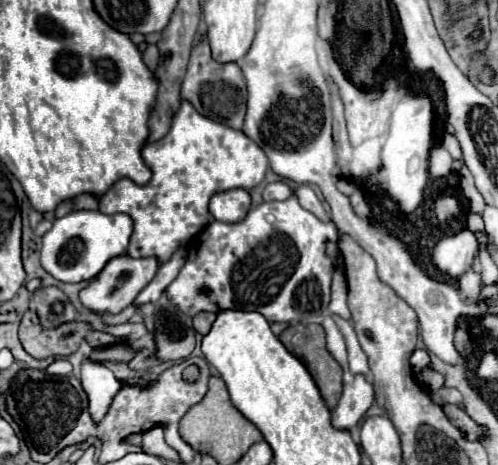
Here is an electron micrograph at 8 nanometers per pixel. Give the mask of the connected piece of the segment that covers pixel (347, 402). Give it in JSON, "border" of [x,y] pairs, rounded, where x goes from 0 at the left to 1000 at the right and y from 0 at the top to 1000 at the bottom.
{"border":[[[713,806],[705,824],[689,832],[681,871],[669,880],[665,901],[677,923],[713,918],[737,880],[753,867],[753,837],[733,806]]]}

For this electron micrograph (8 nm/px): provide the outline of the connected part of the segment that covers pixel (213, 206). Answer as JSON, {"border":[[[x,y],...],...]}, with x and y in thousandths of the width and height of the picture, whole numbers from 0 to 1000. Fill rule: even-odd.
{"border":[[[492,406],[440,411],[420,432],[420,458],[436,475],[452,475],[452,480],[484,475],[496,462],[500,445],[504,445],[504,424]]]}

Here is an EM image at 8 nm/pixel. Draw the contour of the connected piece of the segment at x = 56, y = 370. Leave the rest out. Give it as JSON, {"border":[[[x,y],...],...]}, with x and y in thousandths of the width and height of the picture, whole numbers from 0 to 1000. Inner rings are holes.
{"border":[[[114,772],[96,787],[96,804],[114,811],[133,811],[141,806],[145,785],[135,772]]]}

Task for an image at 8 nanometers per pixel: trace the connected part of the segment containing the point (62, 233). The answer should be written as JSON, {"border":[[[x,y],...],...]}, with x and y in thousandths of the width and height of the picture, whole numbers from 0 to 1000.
{"border":[[[147,454],[127,471],[110,471],[102,497],[86,505],[82,570],[127,609],[163,609],[199,596],[211,570],[255,544],[267,505],[267,475],[251,458],[211,462],[199,454]]]}

